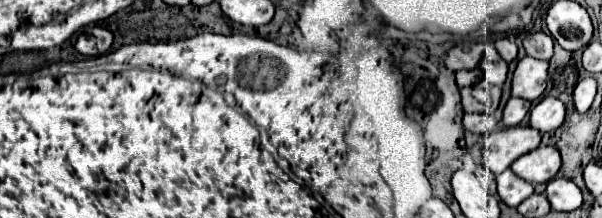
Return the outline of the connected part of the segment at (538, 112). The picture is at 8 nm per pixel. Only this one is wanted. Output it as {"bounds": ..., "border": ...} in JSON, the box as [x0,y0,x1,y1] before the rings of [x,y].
{"bounds":[530,97,564,133],"border":[[[544,97],[530,113],[530,125],[538,129],[540,133],[554,131],[562,125],[564,121],[564,103],[556,97]]]}

